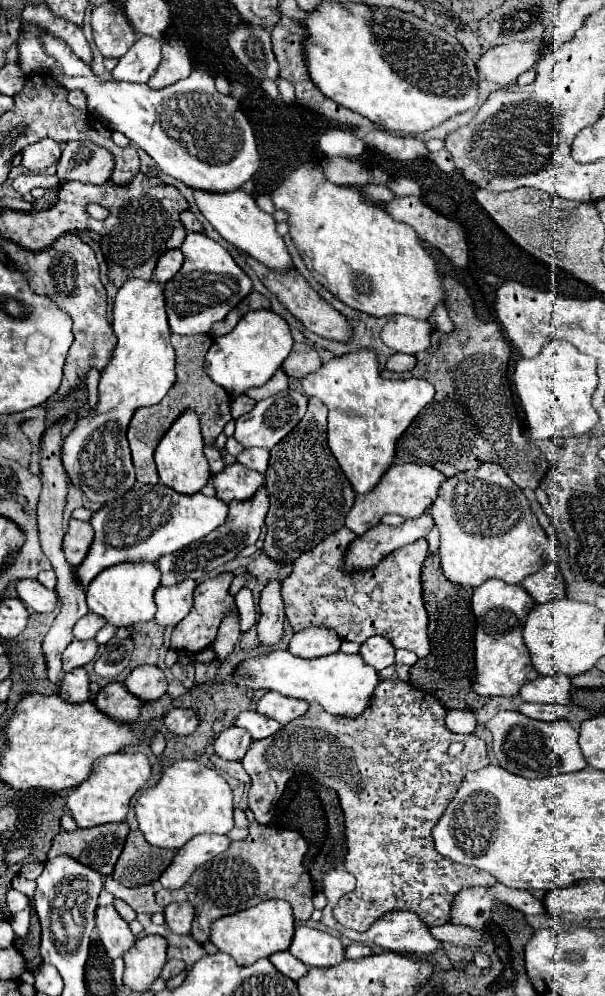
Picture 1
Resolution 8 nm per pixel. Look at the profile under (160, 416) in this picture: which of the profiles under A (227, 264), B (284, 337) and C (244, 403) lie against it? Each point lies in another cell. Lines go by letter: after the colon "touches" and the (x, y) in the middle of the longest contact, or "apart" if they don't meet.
A: touches (190, 334)
B: touches (212, 378)
C: touches (230, 408)

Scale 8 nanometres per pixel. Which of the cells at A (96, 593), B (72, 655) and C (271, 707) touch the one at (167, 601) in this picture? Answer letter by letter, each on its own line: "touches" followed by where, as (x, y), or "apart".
A: touches (155, 601)
B: apart
C: apart

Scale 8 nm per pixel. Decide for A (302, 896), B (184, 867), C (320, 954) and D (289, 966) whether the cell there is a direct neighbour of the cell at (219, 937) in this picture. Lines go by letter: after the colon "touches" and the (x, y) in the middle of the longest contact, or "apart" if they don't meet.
A: touches (253, 906)
B: apart
C: touches (292, 938)
D: touches (278, 952)

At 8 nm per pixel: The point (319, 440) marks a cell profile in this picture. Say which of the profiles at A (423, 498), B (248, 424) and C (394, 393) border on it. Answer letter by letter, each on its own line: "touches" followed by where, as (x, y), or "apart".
A: touches (349, 510)
B: touches (294, 427)
C: touches (328, 443)

